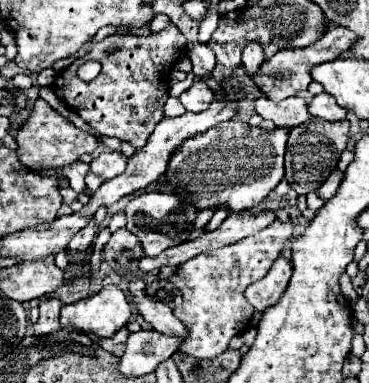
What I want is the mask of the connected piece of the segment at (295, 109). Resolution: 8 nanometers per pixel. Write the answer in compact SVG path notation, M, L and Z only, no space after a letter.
M261 95L253 103L255 113L263 119L273 121L277 127L297 127L313 121L313 115L307 111L307 101L301 97L289 97L279 103L271 103L267 95Z

